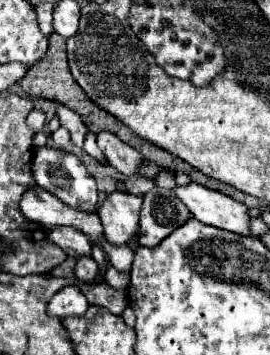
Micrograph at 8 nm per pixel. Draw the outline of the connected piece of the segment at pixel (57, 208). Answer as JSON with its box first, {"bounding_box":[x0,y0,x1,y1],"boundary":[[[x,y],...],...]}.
{"bounding_box":[20,186,102,242],"boundary":[[[32,186],[22,194],[20,200],[22,214],[42,226],[74,226],[100,242],[102,226],[96,214],[78,212],[76,208],[66,208],[58,198],[54,198],[50,192],[46,192],[40,186]]]}

